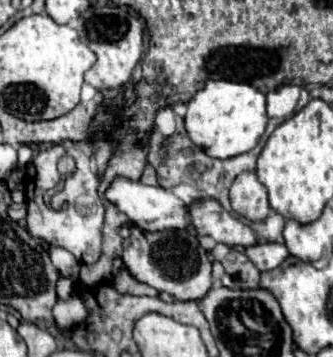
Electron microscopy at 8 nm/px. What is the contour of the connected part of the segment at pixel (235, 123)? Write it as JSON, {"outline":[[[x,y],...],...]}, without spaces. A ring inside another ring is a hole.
{"outline":[[[209,80],[205,88],[187,102],[185,128],[195,146],[213,158],[225,160],[253,150],[265,132],[267,120],[265,96],[257,88],[245,82]]]}

